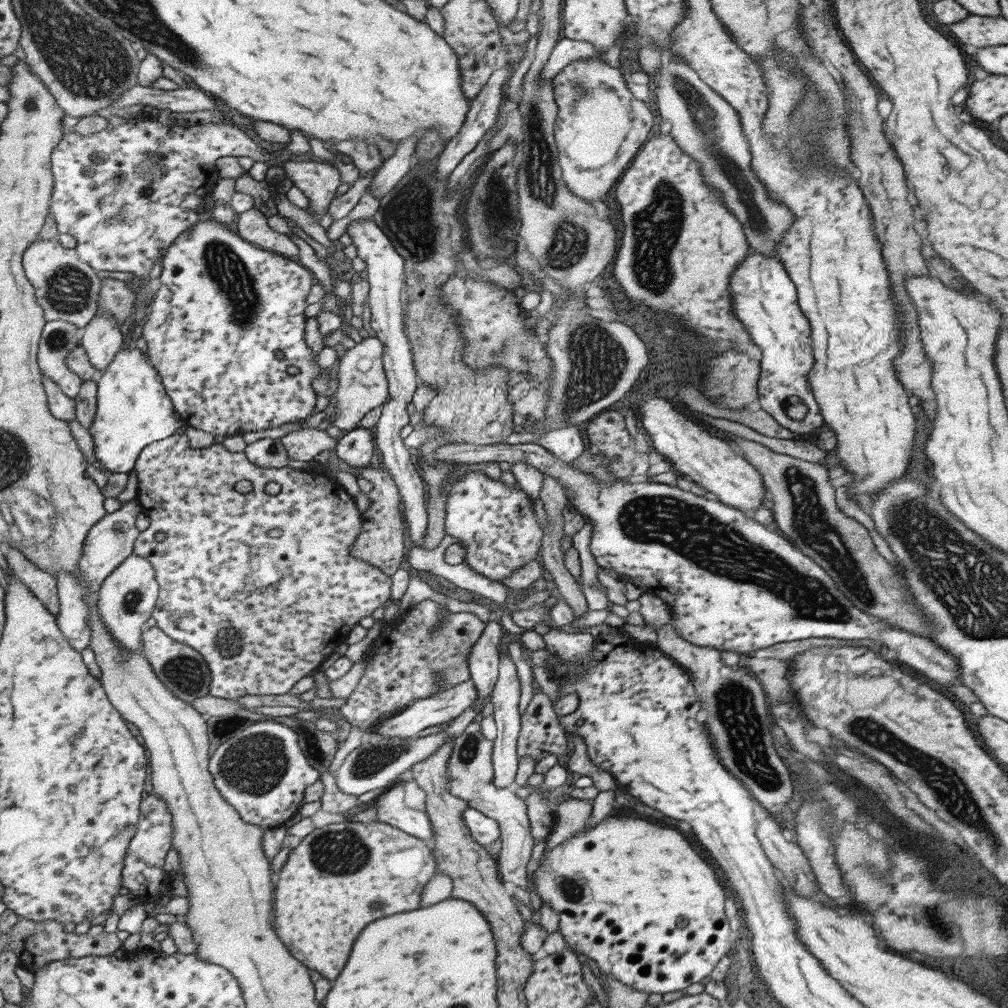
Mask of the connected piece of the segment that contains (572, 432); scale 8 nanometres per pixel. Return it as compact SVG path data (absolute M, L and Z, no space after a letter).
M577 426L547 431L545 436L537 438L537 444L548 450L563 463L571 466L577 455L583 451L584 439L579 435Z

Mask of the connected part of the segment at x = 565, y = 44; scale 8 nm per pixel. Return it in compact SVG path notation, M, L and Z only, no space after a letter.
M567 37L561 38L553 46L548 58L541 68L541 77L552 82L553 77L561 68L569 65L577 59L585 59L597 56L597 49L590 42L573 40Z

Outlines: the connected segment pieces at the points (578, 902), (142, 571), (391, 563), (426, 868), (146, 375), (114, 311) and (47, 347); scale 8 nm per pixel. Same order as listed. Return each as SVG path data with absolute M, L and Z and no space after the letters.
M620 814L606 816L594 826L587 825L587 822L581 829L546 852L538 859L538 868L533 872L533 892L537 894L543 905L551 908L557 918L559 918L558 928L565 940L565 948L576 954L583 954L595 962L595 966L600 973L619 980L621 984L645 992L645 994L667 994L683 990L691 984L702 984L708 979L709 974L721 960L721 956L729 954L732 945L736 941L736 934L729 930L727 919L723 913L725 894L723 888L717 883L715 874L709 866L699 858L699 854L691 848L691 844L685 840L685 834L681 834L675 826L675 830L669 830L668 827L662 827L642 819L624 817Z
M131 553L105 576L97 589L97 614L106 634L123 648L123 652L141 652L142 632L145 630L143 623L151 616L158 595L158 584L151 562Z
M369 464L358 469L358 473L365 480L371 482L372 490L365 494L369 499L369 508L365 512L360 513L361 533L358 538L353 540L349 555L357 557L380 568L386 576L391 576L397 569L399 564L405 561L403 555L405 546L403 545L403 528L405 522L401 516L401 499L399 499L398 491L387 468L373 468Z
M345 820L317 828L289 851L287 861L274 877L275 934L295 960L333 980L341 972L351 944L363 926L387 914L419 908L423 885L435 872L436 863L429 845L381 821Z
M134 345L119 350L101 372L96 382L95 409L88 429L93 439L93 455L97 457L99 465L111 471L111 474L128 473L134 468L137 455L143 447L173 435L183 426L148 355Z
M102 277L97 297L99 300L97 300L95 315L111 313L113 319L117 321L117 326L120 326L125 318L133 318L136 296L133 289L126 286L125 281Z
M63 320L45 321L40 332L39 342L37 344L36 362L38 370L43 377L46 377L52 384L59 388L62 394L68 398L74 399L78 394L81 381L80 379L66 366L66 356L74 349L80 346L80 338L83 334L83 329Z

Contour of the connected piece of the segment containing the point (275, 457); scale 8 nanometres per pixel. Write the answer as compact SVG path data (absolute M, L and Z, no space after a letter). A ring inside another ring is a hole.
M261 438L257 442L246 443L243 452L247 460L259 468L283 468L290 459L281 439Z

